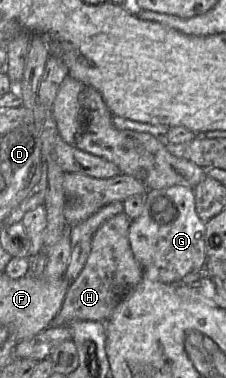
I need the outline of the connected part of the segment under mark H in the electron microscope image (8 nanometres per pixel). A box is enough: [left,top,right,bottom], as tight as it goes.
[50,212,145,326]

